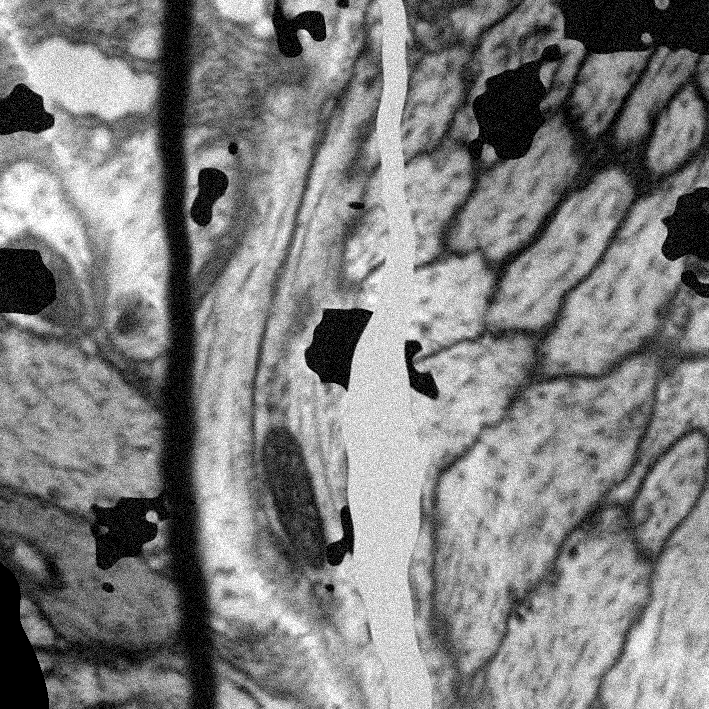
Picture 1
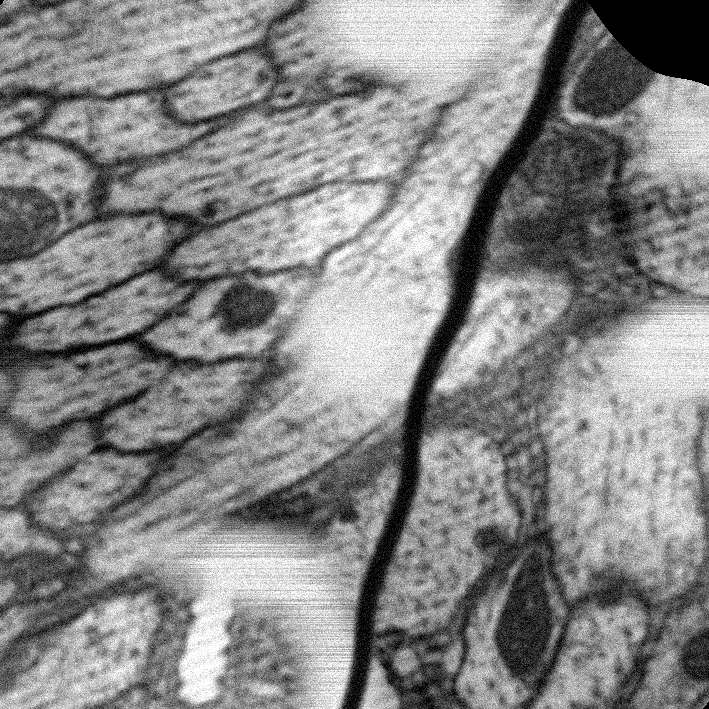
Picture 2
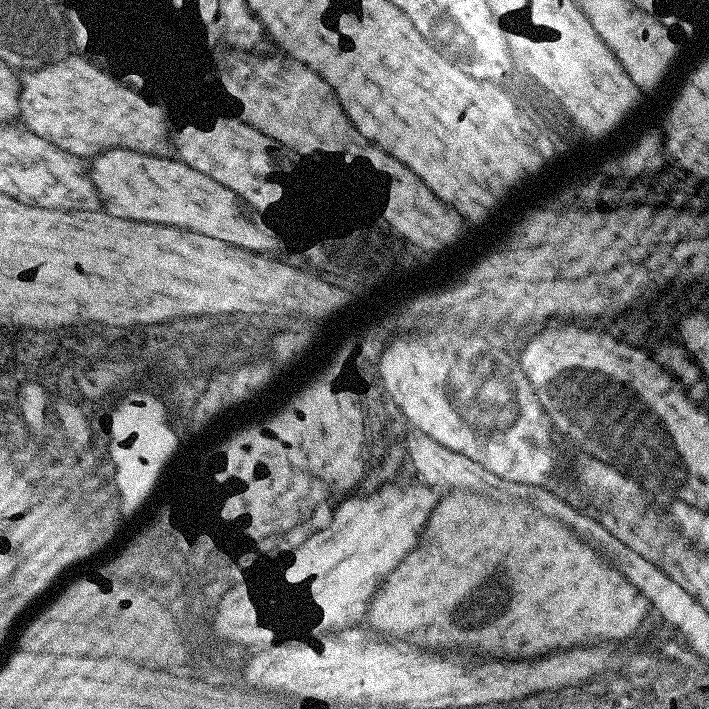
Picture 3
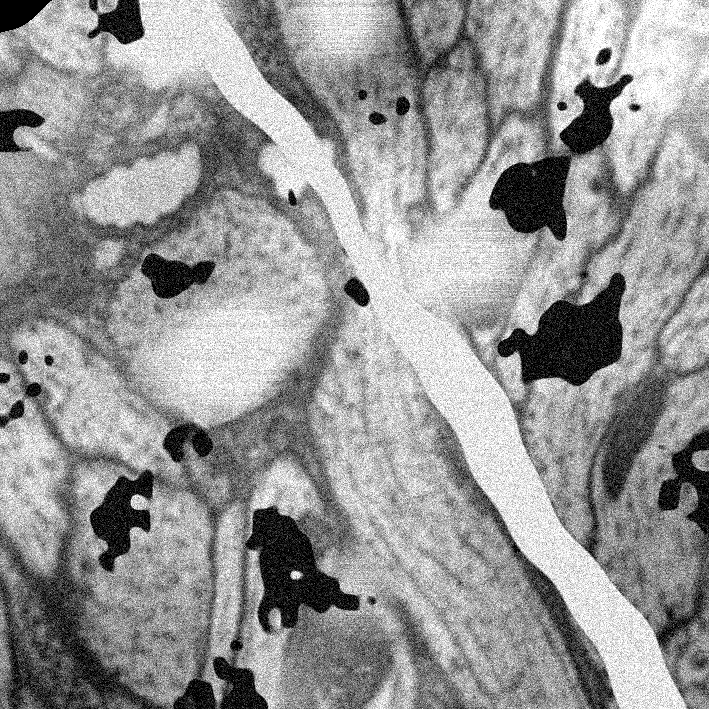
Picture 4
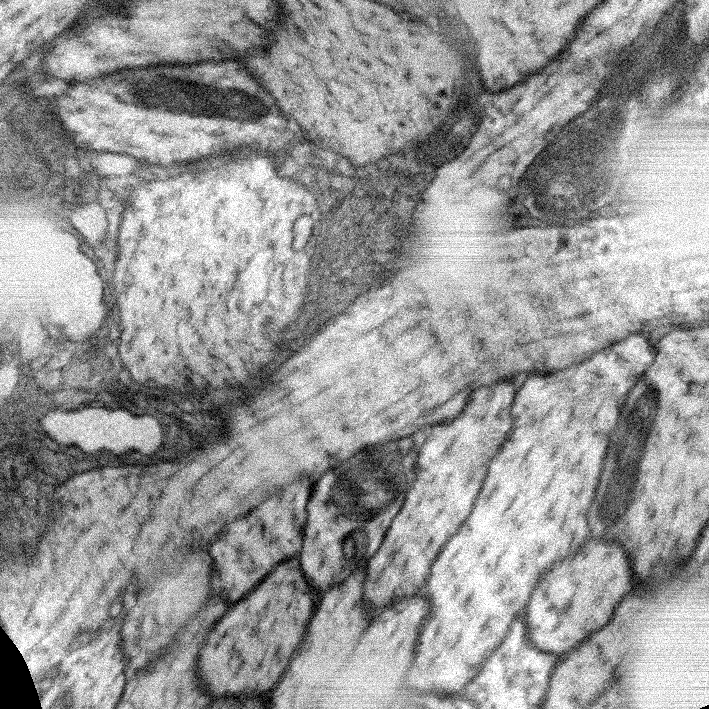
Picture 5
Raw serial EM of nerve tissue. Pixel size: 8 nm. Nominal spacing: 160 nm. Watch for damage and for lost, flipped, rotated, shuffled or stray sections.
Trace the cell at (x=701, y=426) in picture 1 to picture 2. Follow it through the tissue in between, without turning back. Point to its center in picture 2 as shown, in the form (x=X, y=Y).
(x=133, y=127)

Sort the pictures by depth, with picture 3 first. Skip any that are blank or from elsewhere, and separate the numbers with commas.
3, 4, 5, 2, 1

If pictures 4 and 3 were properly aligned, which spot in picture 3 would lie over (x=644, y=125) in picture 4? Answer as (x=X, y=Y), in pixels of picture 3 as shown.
(x=249, y=25)

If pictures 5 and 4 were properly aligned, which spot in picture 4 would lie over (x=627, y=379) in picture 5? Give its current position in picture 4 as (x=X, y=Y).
(x=581, y=515)

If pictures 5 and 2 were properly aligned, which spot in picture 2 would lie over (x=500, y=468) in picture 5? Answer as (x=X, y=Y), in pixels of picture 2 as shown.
(x=284, y=194)

